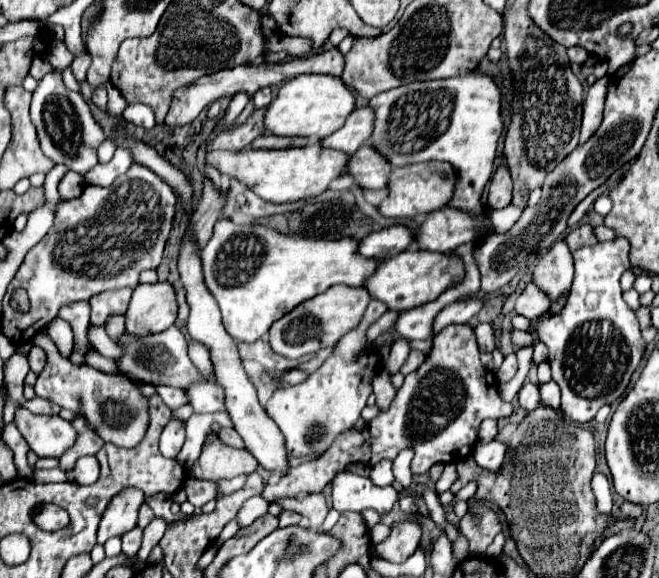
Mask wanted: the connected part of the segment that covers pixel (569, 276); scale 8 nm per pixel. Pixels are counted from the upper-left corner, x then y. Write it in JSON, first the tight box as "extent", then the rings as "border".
{"extent":[532,241,574,303],"border":[[[564,241],[552,245],[552,249],[534,267],[532,283],[548,295],[550,303],[556,303],[562,295],[570,293],[574,279],[572,253]]]}

